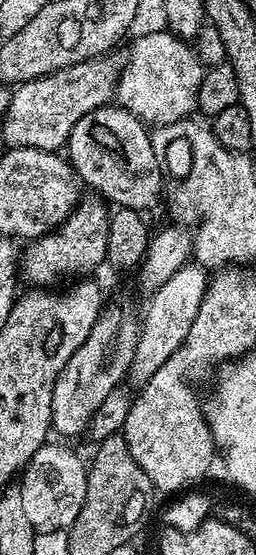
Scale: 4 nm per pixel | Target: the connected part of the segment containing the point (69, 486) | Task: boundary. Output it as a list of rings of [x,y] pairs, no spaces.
[[[49,442],[35,452],[28,465],[25,465],[19,483],[22,506],[26,518],[37,533],[71,529],[85,504],[88,466],[70,448]]]

